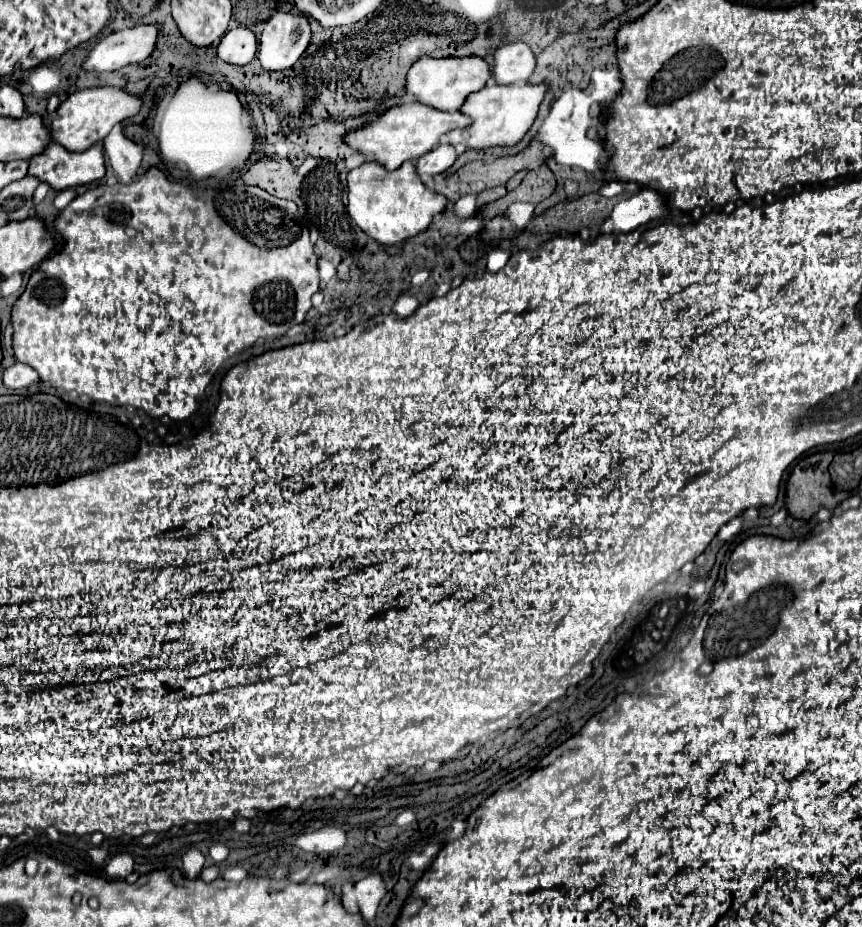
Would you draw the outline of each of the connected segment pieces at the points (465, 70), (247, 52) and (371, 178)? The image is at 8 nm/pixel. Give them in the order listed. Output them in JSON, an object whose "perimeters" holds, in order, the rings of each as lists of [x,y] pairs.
{"perimeters":[[[[422,57],[414,63],[414,69],[408,71],[404,87],[406,93],[414,95],[418,103],[424,103],[440,111],[458,111],[460,103],[464,103],[464,95],[480,91],[480,87],[484,87],[490,77],[490,67],[482,57]]],[[[246,27],[230,29],[218,45],[218,57],[234,65],[248,65],[256,57],[256,53],[258,53],[256,35]]],[[[436,145],[432,151],[424,153],[416,165],[414,161],[402,163],[396,171],[386,171],[378,163],[362,163],[360,167],[348,173],[348,215],[356,221],[356,225],[378,243],[398,243],[416,233],[424,231],[432,217],[440,213],[446,205],[446,199],[422,185],[416,171],[438,175],[446,171],[456,161],[456,151],[450,145]]]]}

